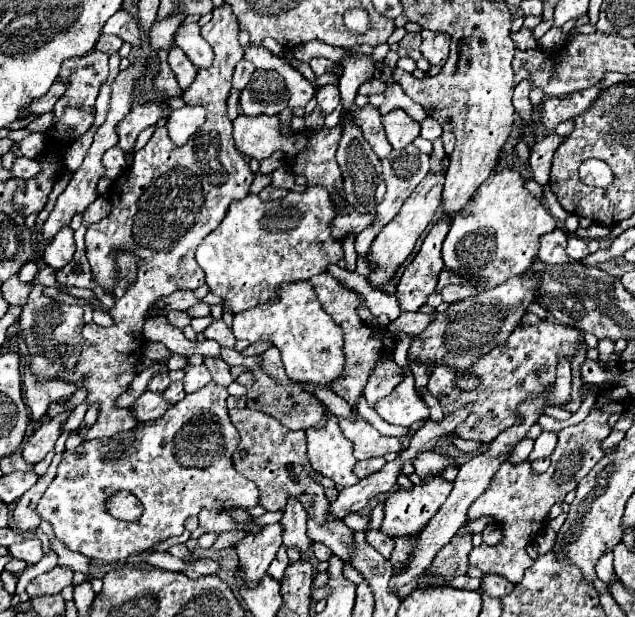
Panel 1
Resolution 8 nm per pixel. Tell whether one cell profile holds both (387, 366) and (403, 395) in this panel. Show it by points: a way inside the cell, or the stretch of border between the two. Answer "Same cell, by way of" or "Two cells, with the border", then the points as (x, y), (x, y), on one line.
Two cells, with the border (375, 409), (375, 405), (380, 400), (382, 400), (382, 398), (389, 396), (394, 391), (394, 388), (397, 388), (398, 384), (402, 383), (403, 377)

